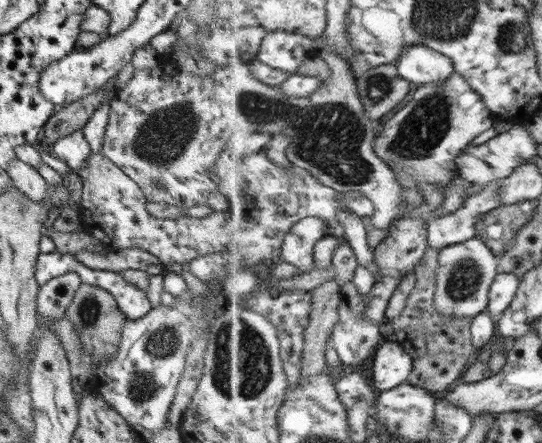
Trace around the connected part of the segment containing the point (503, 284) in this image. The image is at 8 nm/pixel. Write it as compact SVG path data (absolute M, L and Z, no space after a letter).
M499 273L491 285L489 307L493 320L497 324L502 314L510 307L519 290L522 279L510 273Z

